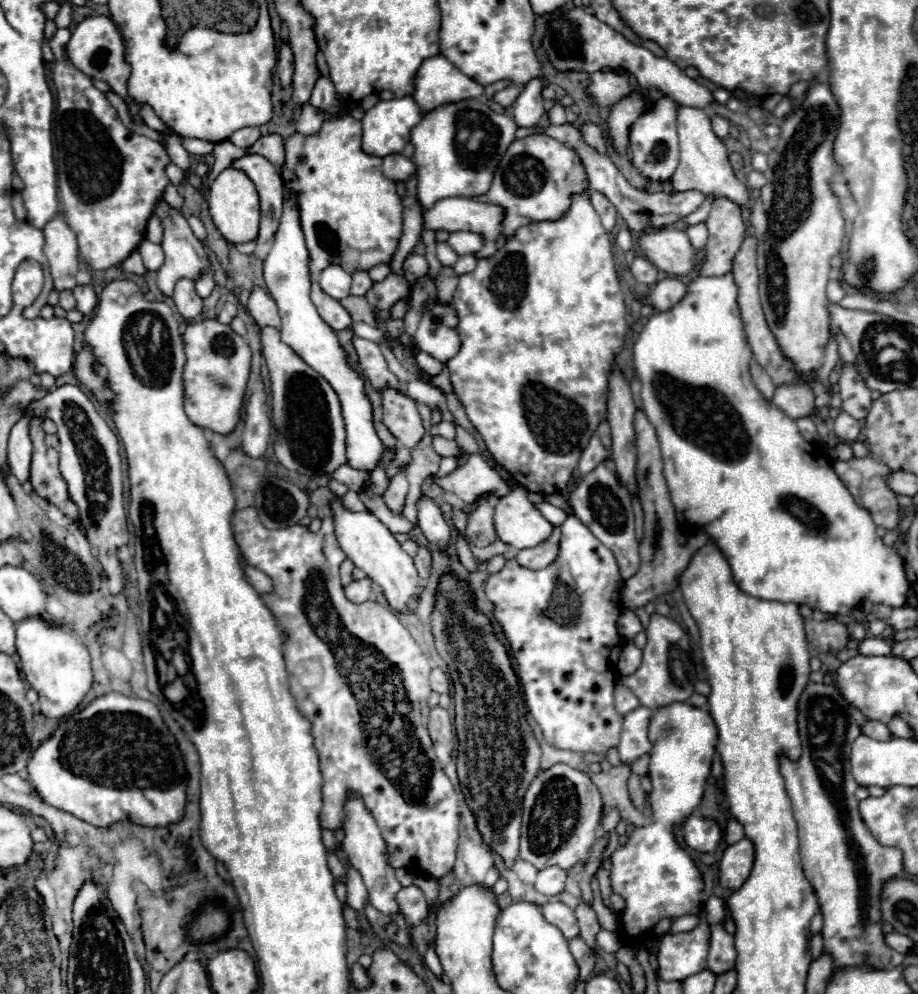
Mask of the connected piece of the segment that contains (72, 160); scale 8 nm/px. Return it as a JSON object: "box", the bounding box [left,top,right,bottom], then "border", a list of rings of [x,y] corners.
{"box":[51,28,171,270],"border":[[[67,28],[57,30],[51,38],[55,54],[53,84],[57,88],[55,152],[59,198],[65,222],[77,236],[81,258],[91,268],[105,270],[121,264],[143,242],[147,220],[169,184],[165,168],[171,160],[161,142],[129,132],[107,96],[69,62],[65,52],[69,38],[71,32]]]}

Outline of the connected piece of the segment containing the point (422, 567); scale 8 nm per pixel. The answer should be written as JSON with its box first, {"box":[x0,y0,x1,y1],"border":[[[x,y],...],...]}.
{"box":[415,542,431,580],"border":[[[417,542],[417,546],[419,546],[419,550],[417,550],[417,556],[415,556],[415,566],[419,570],[419,576],[423,580],[427,580],[429,574],[431,574],[431,552],[427,550],[427,546],[423,546],[419,542]]]}

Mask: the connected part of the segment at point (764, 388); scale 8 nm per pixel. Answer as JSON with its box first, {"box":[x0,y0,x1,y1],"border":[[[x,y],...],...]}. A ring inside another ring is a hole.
{"box":[751,362,775,398],"border":[[[751,362],[751,376],[753,376],[753,382],[755,386],[759,388],[759,392],[765,396],[765,398],[773,398],[773,392],[775,392],[775,384],[773,380],[769,378],[769,374],[757,364],[757,362]]]}

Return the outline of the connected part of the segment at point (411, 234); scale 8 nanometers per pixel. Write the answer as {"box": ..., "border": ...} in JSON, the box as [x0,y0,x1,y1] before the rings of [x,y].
{"box":[391,176,423,274],"border":[[[411,176],[405,182],[405,196],[403,196],[403,238],[399,242],[399,248],[391,262],[391,272],[401,274],[403,260],[411,254],[413,246],[419,242],[421,228],[423,228],[423,208],[417,202],[417,178]]]}

